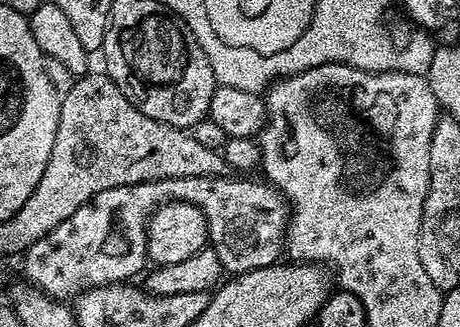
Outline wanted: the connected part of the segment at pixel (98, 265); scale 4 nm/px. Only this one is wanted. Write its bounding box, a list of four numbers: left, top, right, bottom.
[25,176,292,300]

